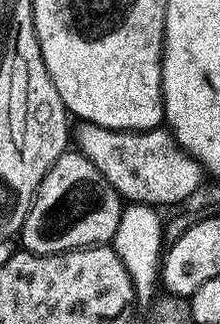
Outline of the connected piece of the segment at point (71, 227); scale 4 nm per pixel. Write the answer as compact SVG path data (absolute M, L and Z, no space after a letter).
M69 148L62 156L58 156L58 160L54 160L27 207L28 215L25 216L24 227L20 230L20 242L24 245L21 247L29 254L67 254L69 250L82 250L111 243L118 231L119 218L124 207L120 194L106 180L106 176L102 176L102 172L98 172L98 168L90 164L85 154Z

